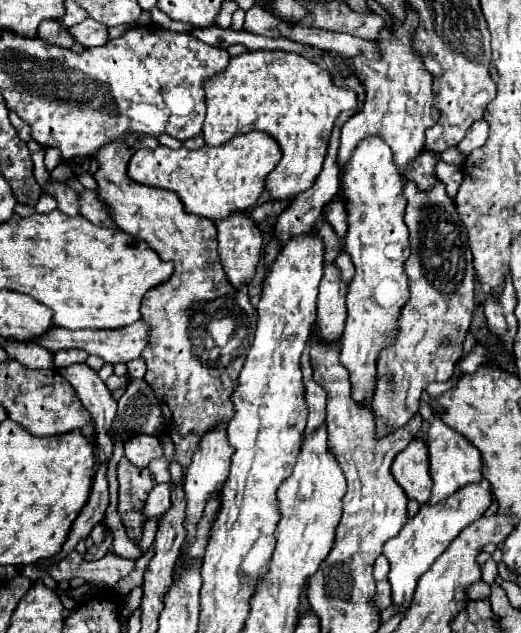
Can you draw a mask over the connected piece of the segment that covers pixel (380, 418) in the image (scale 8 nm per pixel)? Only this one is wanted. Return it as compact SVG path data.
M408 181L404 187L404 193L408 199L404 221L410 229L410 241L412 241L412 255L406 261L406 275L410 277L410 301L402 309L400 335L396 337L396 343L386 351L382 351L378 359L378 369L384 371L384 375L378 375L376 393L370 403L378 423L376 439L406 425L418 413L420 397L426 391L428 383L448 381L452 377L454 365L464 353L462 345L464 345L466 331L470 327L470 319L474 311L474 265L472 265L472 253L468 245L468 231L462 225L452 199L446 195L446 187L442 185L442 181L438 181L432 191L420 193L416 185Z

